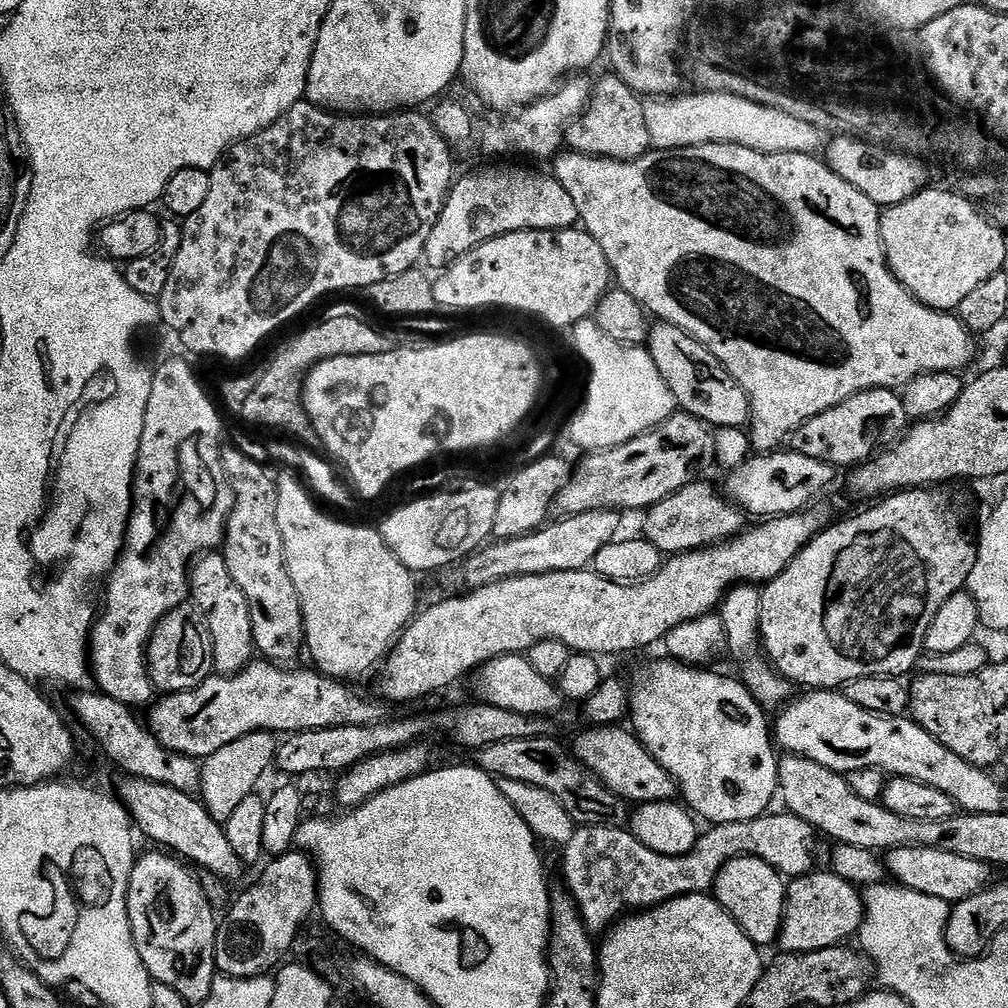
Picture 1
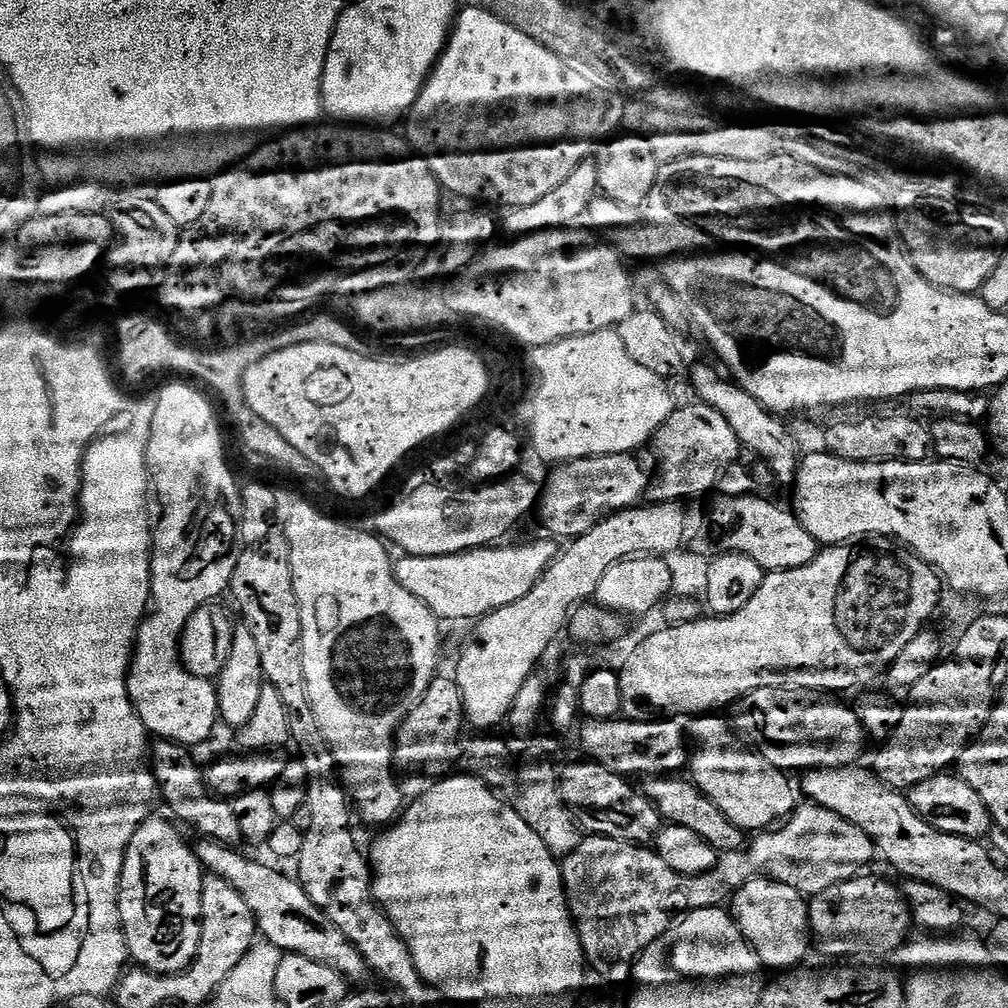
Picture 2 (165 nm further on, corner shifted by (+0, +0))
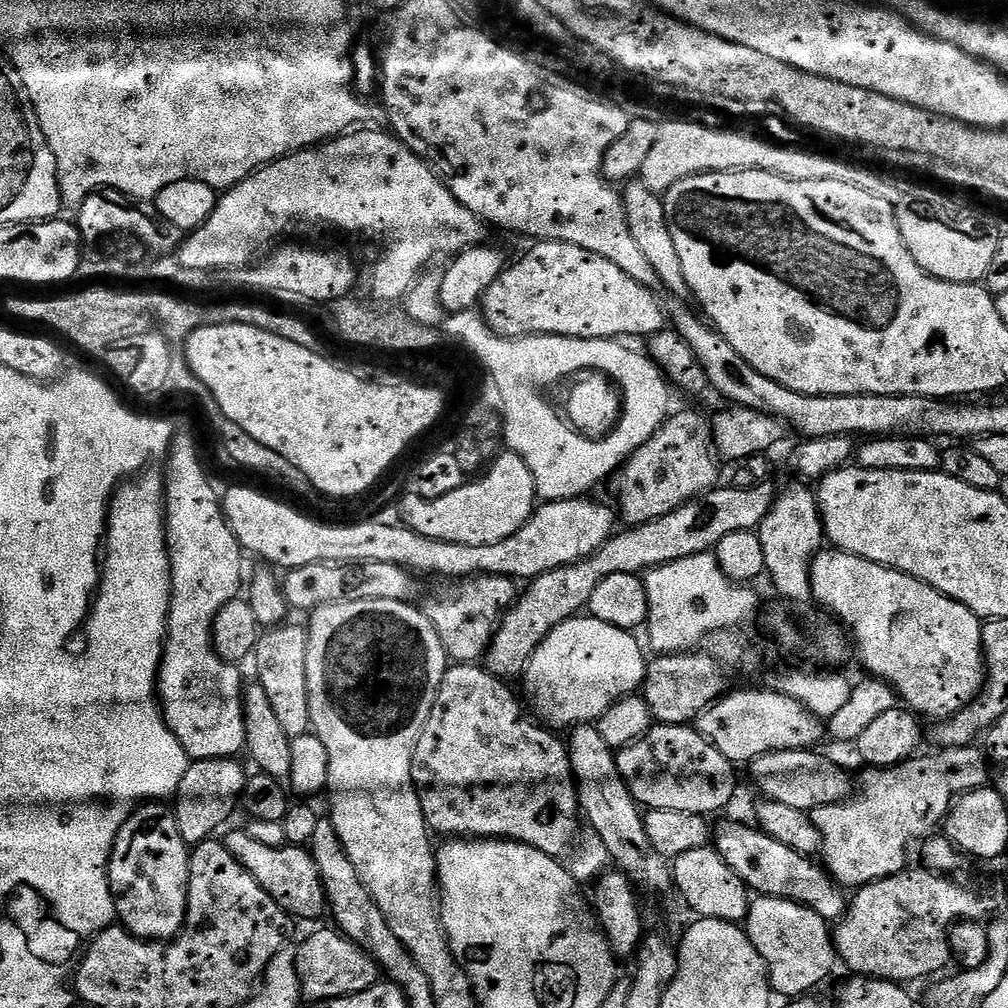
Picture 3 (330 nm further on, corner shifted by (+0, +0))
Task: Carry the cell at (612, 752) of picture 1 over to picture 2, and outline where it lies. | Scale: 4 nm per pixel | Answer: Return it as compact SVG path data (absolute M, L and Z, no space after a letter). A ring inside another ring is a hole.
M680 774L653 776L645 779L643 784L644 796L650 798L650 802L668 824L686 826L686 830L694 830L698 838L702 838L720 854L736 852L744 847L746 843L744 829L734 826L734 822L730 822L730 818L726 818L726 814L722 814L722 810L718 810L718 806L714 806L714 802L710 802L710 798L706 798L706 794L702 794L702 790L692 783L691 779Z

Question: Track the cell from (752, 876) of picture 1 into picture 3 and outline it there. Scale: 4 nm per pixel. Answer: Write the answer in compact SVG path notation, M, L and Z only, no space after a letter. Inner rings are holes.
M756 896L755 899L751 901L748 905L748 918L746 921L746 931L750 942L758 950L758 954L762 959L764 959L764 965L768 968L768 983L773 991L773 993L779 994L780 992L784 995L784 998L799 998L801 996L809 995L816 987L827 978L832 972L832 967L837 967L838 957L836 955L836 950L834 947L834 936L830 931L829 921L823 920L818 914L814 914L814 910L810 910L806 906L801 904L795 904L789 900L783 900L782 898L774 898L773 896Z

